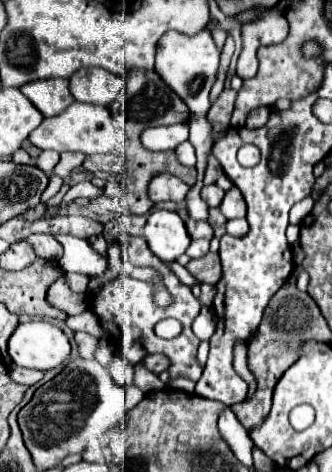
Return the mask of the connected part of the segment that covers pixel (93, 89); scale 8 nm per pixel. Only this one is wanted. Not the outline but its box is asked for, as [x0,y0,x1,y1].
[69,68,125,106]

